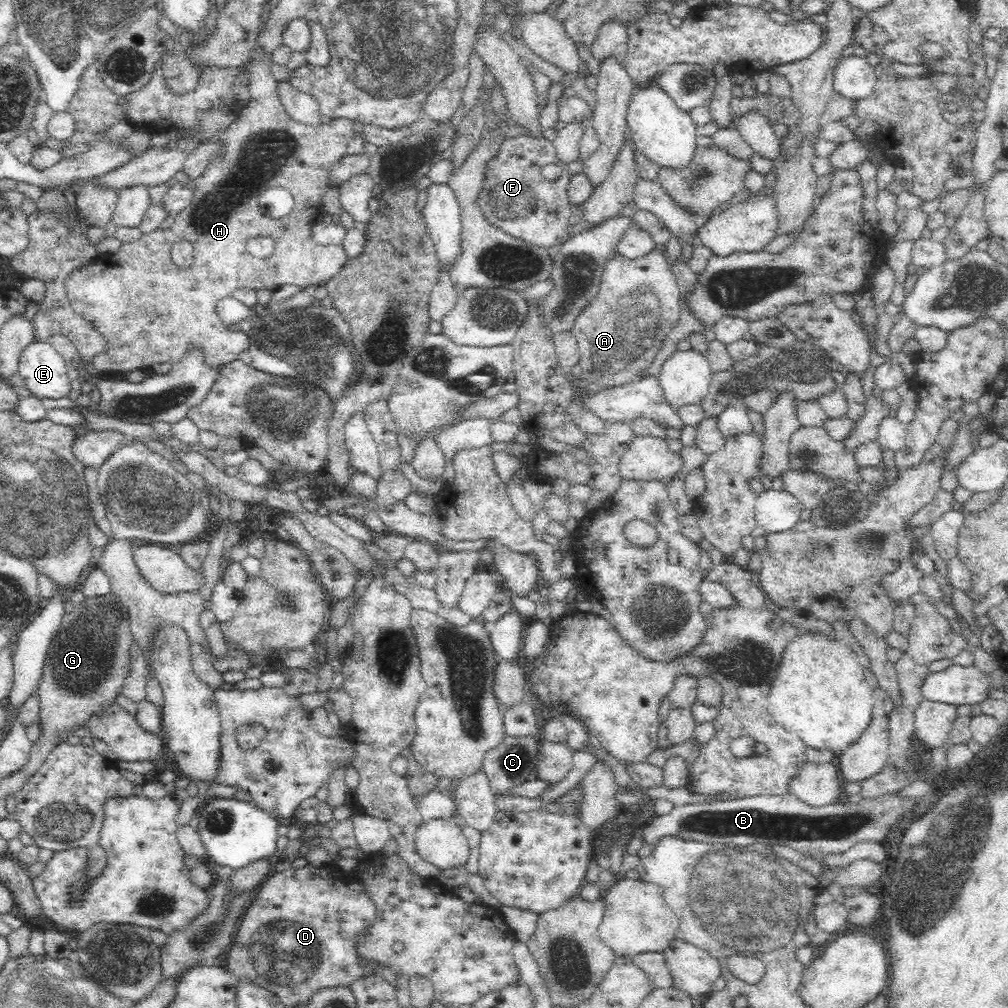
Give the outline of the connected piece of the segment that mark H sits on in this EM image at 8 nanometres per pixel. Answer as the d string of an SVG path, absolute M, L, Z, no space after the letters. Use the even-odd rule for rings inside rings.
M257 52L251 56L251 100L218 138L218 149L222 152L209 157L202 174L193 182L190 205L174 216L176 222L170 228L158 227L135 241L123 242L117 252L99 257L66 278L67 297L72 308L105 338L106 348L92 360L99 372L121 374L162 362L174 364L182 360L190 346L195 345L203 346L208 363L214 367L236 361L238 355L248 349L250 341L243 331L228 330L228 326L221 322L216 310L220 299L230 297L238 288L274 291L284 284L301 288L324 284L347 264L341 245L318 243L312 228L314 221L323 214L321 199L329 187L329 168L347 155L355 123L336 119L332 124L304 125L292 120L276 95L278 82L271 72L272 56L259 56ZM273 186L286 188L293 196L295 206L286 217L267 218L261 212L260 194ZM258 236L274 241L270 256L255 257L246 249L248 240ZM179 240L187 240L193 246L193 259L187 267L176 265L171 257L171 246Z

